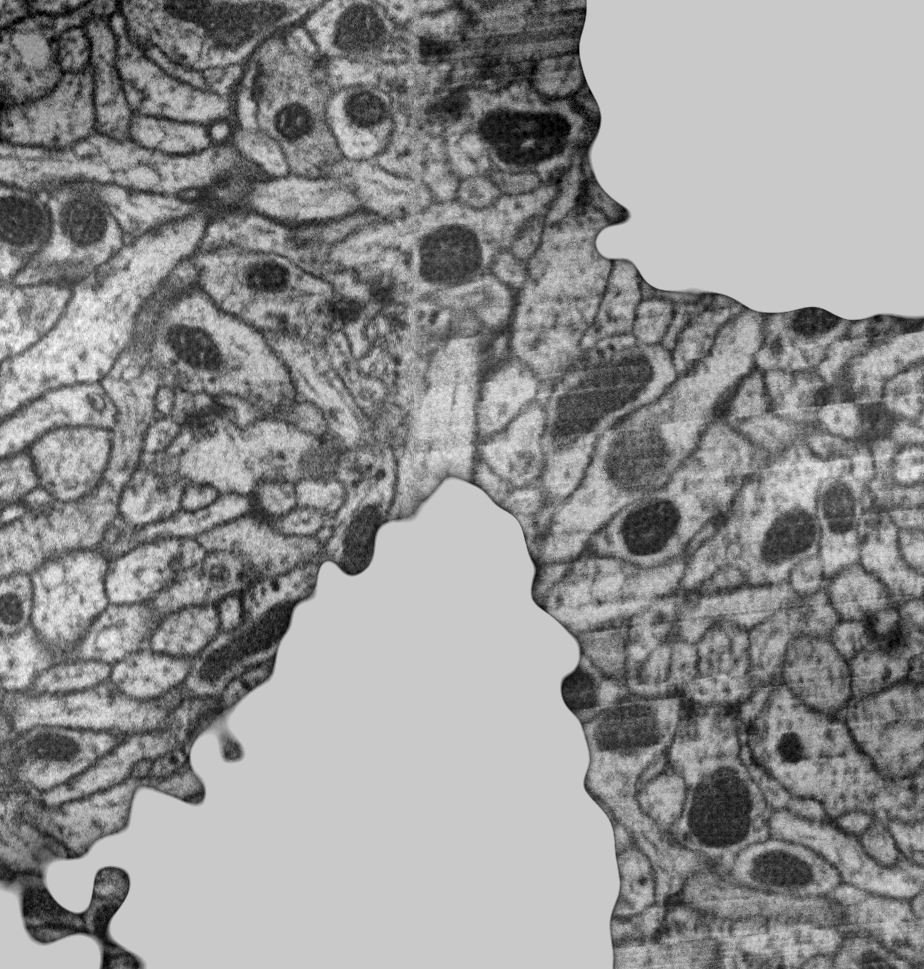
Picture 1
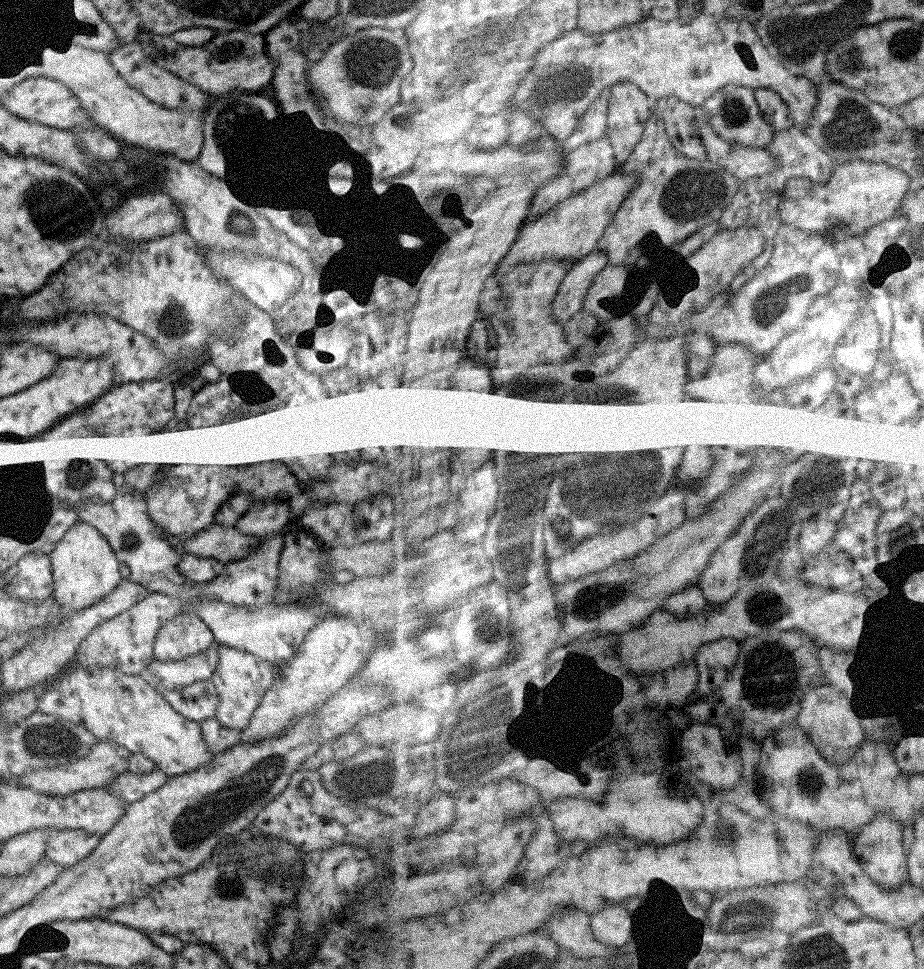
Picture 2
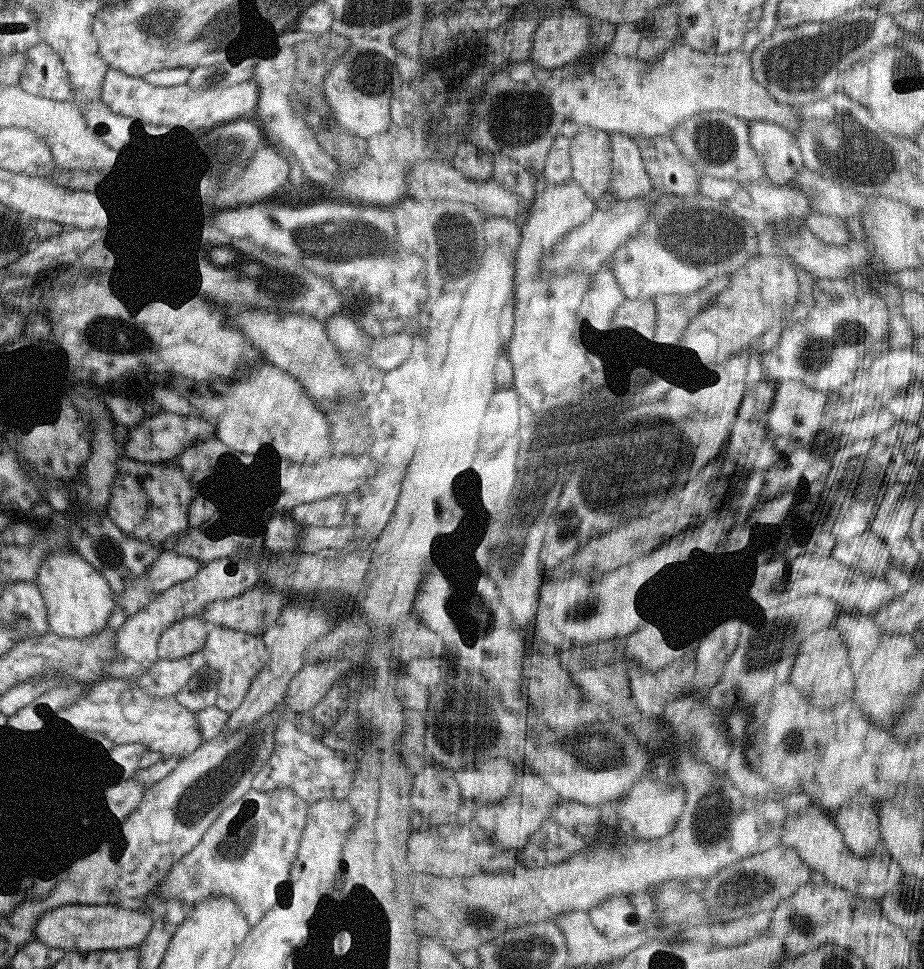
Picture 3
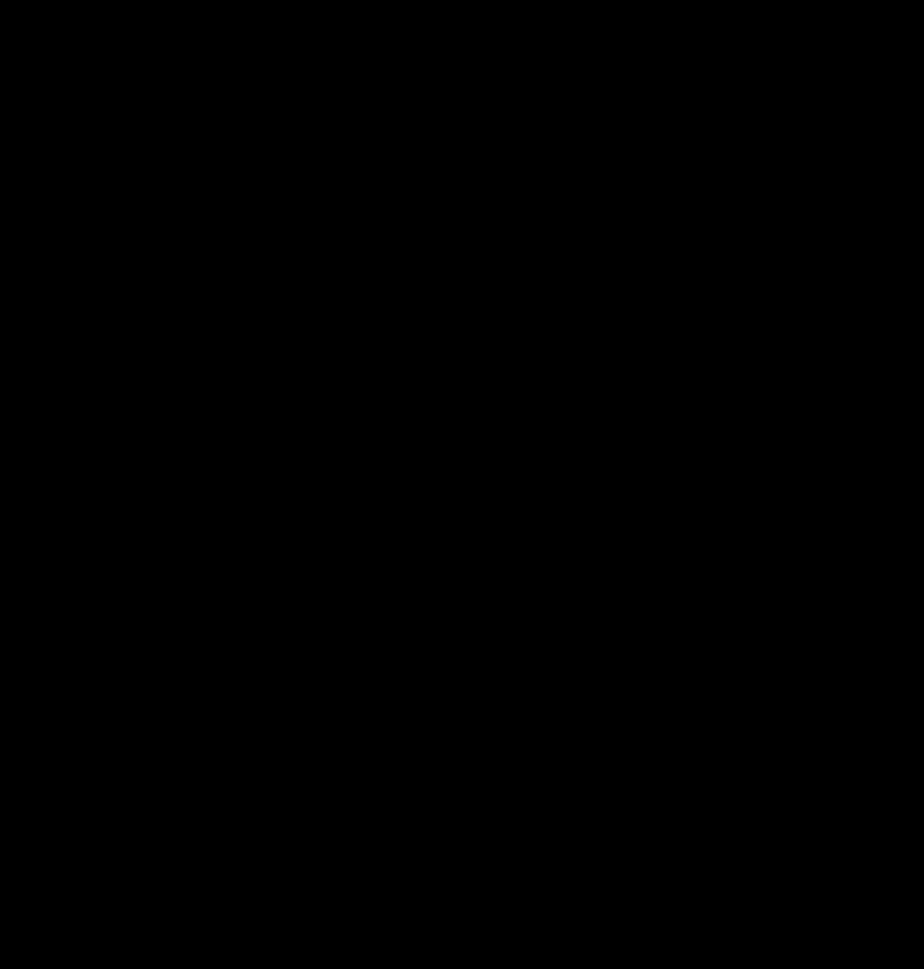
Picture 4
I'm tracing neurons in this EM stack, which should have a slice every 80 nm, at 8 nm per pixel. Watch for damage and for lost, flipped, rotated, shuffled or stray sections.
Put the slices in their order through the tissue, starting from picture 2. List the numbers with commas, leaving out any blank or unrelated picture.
2, 3, 1

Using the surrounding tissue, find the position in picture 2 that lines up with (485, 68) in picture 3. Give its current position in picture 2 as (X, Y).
(519, 41)

